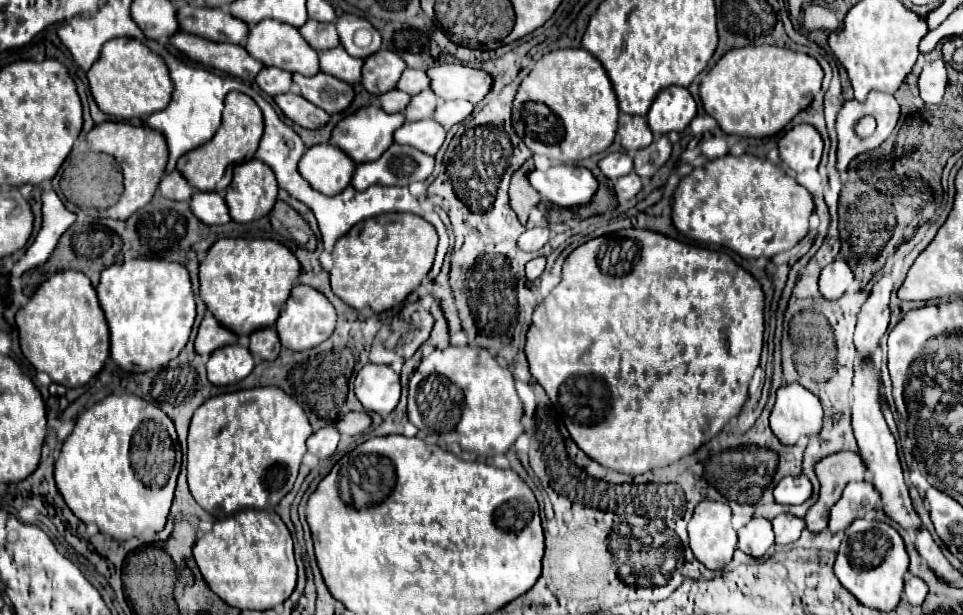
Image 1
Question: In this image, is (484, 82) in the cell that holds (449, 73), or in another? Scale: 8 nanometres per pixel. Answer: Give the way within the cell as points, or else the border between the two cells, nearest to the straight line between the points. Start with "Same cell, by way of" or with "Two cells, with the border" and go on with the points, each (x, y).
Same cell, by way of (467, 83)

